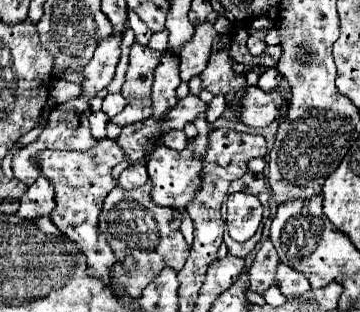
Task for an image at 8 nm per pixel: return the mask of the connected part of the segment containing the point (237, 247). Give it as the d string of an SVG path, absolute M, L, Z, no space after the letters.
M225 233L225 245L227 245L229 253L235 255L235 257L247 257L249 253L253 253L253 249L255 249L255 245L259 243L259 239L261 239L261 233L257 233L255 237L251 237L251 239L245 241L245 243L237 243L237 241L233 241L233 239L229 237L229 233Z

